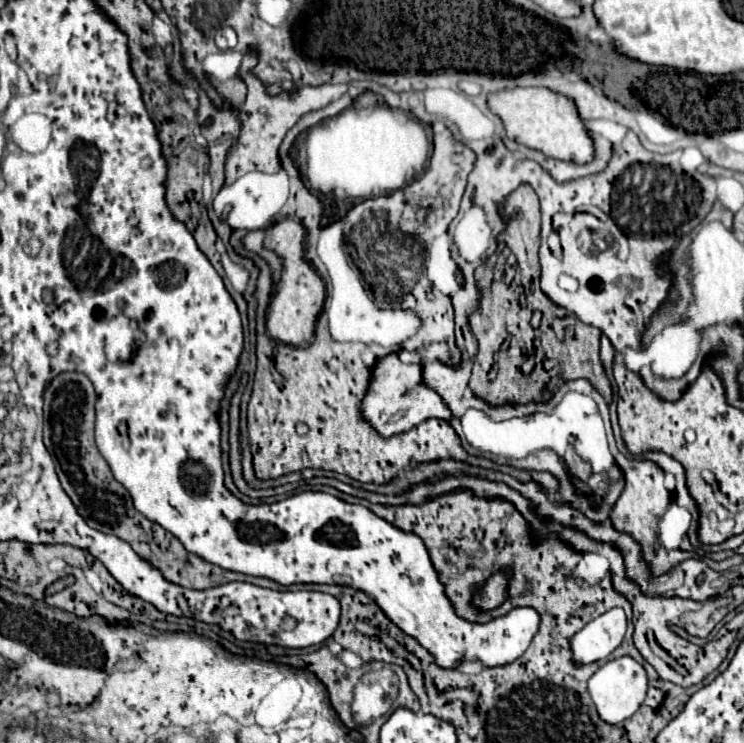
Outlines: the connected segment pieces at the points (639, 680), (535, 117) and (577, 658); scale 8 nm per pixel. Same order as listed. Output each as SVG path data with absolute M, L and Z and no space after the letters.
M621 657L599 667L597 673L589 679L587 691L597 707L599 717L609 725L617 725L617 723L627 721L641 707L647 693L647 675L641 663L637 663L631 657Z
M515 87L489 95L487 107L503 121L507 137L525 147L537 149L553 159L571 159L577 163L587 163L593 157L593 141L577 115L577 107L565 95L545 87Z
M611 609L587 623L569 641L575 667L583 667L609 657L621 645L625 627L627 619L621 609Z

